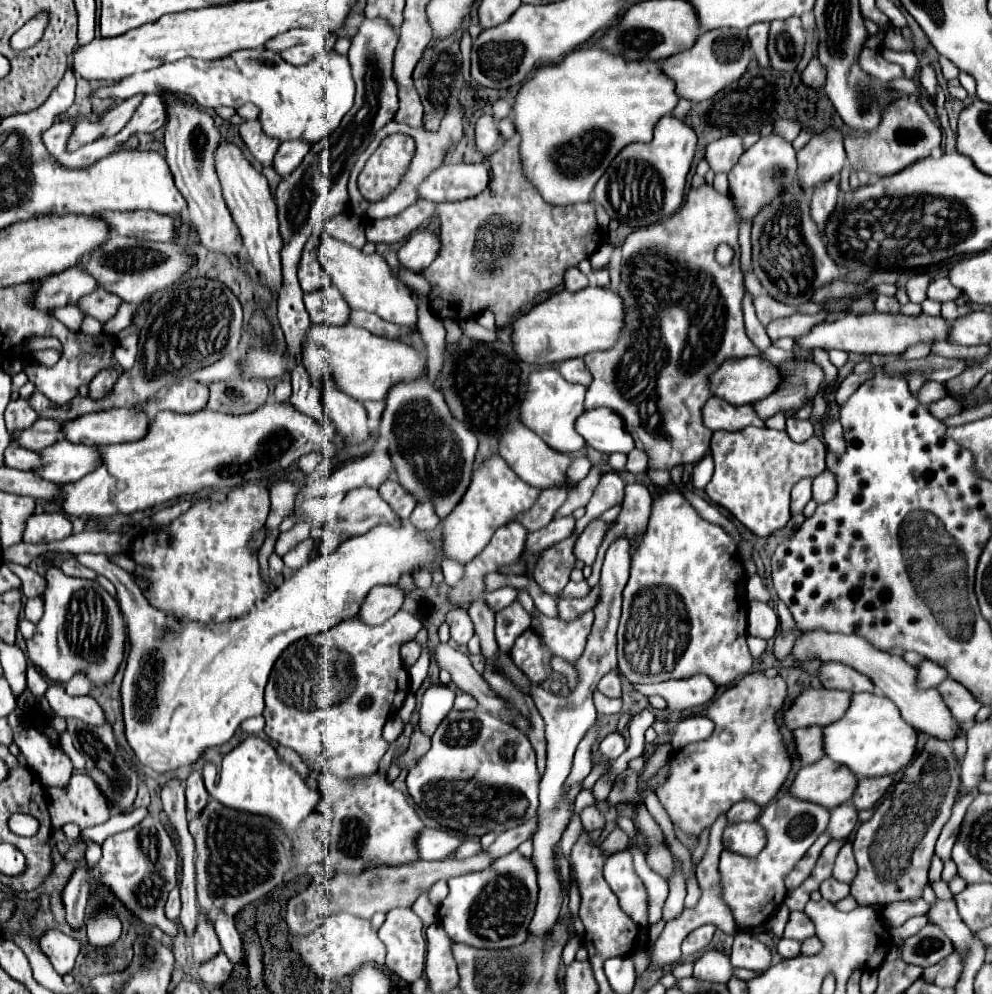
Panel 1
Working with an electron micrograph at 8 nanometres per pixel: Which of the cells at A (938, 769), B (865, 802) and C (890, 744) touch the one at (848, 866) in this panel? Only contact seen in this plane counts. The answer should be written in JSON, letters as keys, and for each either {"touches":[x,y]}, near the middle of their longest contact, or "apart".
{"A":{"touches":[854,860]},"B":"apart","C":"apart"}

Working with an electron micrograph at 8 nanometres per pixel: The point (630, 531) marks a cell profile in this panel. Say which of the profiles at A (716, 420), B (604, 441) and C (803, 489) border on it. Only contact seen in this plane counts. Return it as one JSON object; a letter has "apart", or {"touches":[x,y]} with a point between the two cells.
{"A":"apart","B":"apart","C":"apart"}

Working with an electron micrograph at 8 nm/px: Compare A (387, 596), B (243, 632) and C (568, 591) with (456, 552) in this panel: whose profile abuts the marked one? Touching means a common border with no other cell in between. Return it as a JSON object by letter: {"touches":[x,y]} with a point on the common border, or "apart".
{"A":"apart","B":{"touches":[441,547]},"C":"apart"}

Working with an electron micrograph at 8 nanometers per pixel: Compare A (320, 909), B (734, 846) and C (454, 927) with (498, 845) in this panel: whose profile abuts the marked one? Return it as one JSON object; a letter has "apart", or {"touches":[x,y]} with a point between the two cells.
{"A":{"touches":[486,854]},"B":"apart","C":{"touches":[504,855]}}

